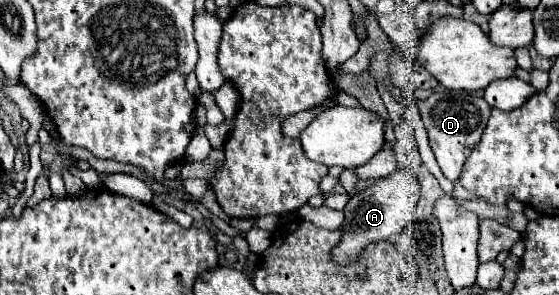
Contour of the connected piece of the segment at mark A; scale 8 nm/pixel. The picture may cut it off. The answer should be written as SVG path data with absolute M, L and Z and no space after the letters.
M398 165L398 169L382 179L378 179L376 183L372 183L370 187L358 191L350 203L344 207L344 215L346 221L342 225L342 241L338 247L334 247L334 263L344 265L344 263L352 263L358 259L358 255L362 253L362 249L374 241L390 241L394 239L398 233L402 233L402 229L411 223L414 219L416 211L416 201L420 197L420 177L414 169L410 167L402 167Z

